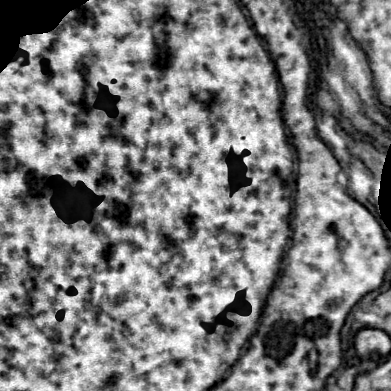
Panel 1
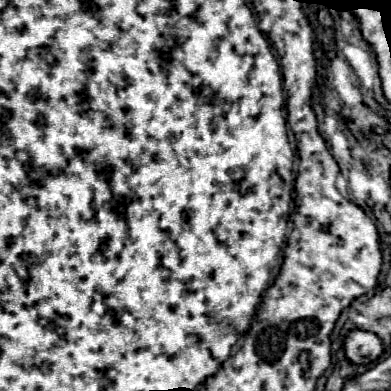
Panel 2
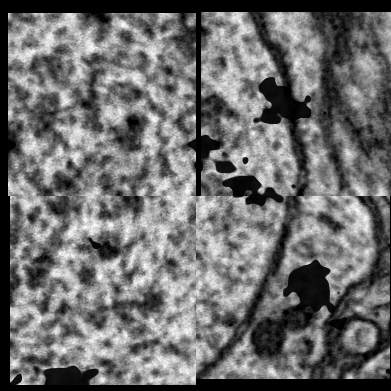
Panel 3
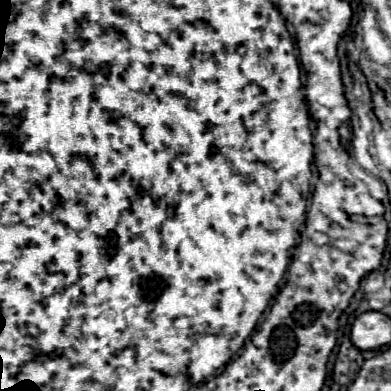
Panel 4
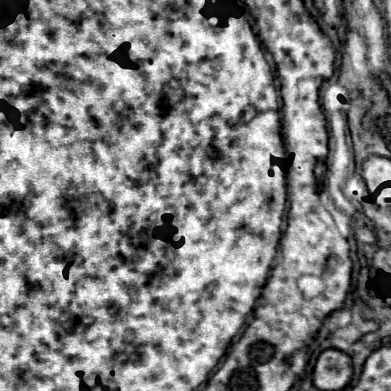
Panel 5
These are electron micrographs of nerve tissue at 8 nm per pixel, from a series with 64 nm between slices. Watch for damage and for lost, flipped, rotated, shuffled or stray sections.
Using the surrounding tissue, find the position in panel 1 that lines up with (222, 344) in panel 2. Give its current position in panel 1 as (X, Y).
(230, 348)

